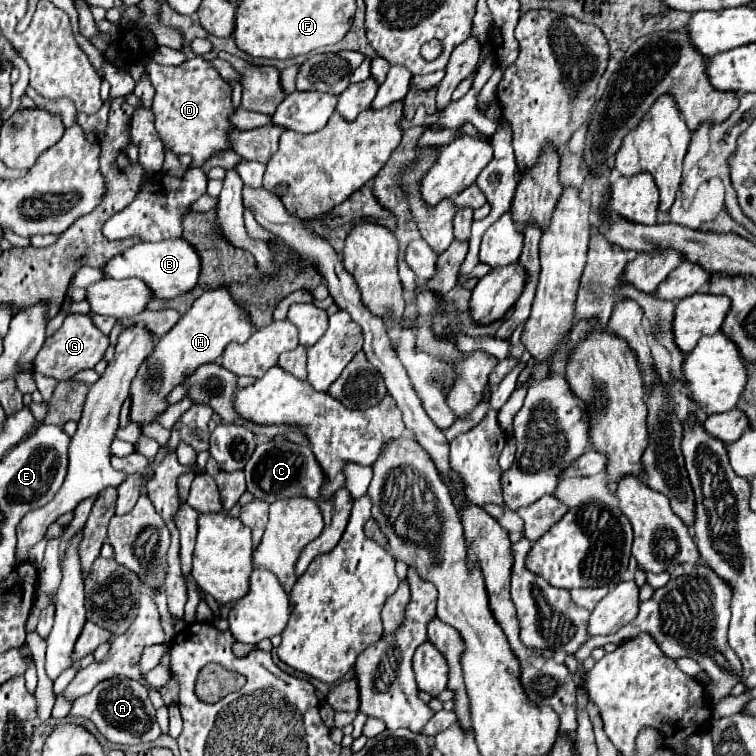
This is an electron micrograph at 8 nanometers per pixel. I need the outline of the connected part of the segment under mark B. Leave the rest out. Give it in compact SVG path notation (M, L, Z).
M166 239L158 243L136 243L134 247L126 249L124 253L104 263L102 273L104 277L112 279L138 277L148 285L148 289L156 299L174 299L182 293L188 293L196 285L200 273L200 261L196 257L196 251L184 239Z

